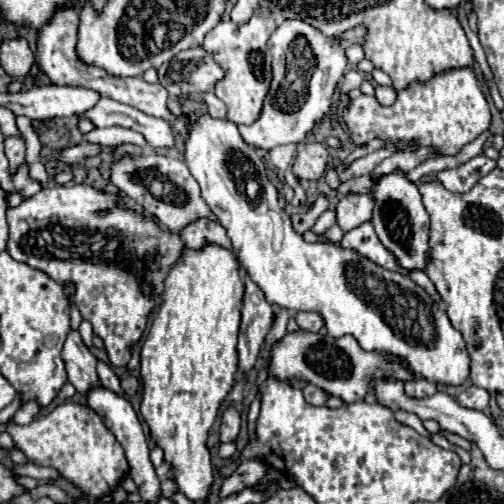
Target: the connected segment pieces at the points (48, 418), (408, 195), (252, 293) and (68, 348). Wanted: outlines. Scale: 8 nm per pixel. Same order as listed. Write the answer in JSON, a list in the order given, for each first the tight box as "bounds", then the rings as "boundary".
[{"bounds":[6,401,128,503],"boundary":[[[68,401],[54,407],[48,415],[34,419],[30,425],[14,425],[8,421],[6,431],[12,435],[16,449],[20,449],[32,463],[58,469],[62,477],[70,479],[88,495],[90,503],[94,503],[96,497],[106,495],[128,475],[128,461],[122,445],[104,421],[86,405]]]},{"bounds":[372,173,430,271],"boundary":[[[392,173],[374,181],[372,195],[376,197],[376,207],[372,215],[372,225],[382,241],[382,245],[394,253],[398,265],[406,271],[424,271],[430,259],[430,221],[422,205],[418,187],[406,179],[404,173]]]},{"bounds":[238,275,272,371],"boundary":[[[246,275],[244,277],[244,299],[242,299],[242,323],[238,337],[238,367],[248,371],[258,361],[258,351],[272,327],[272,305],[266,301],[258,285]]]},{"bounds":[62,331,102,395],"boundary":[[[70,331],[68,339],[64,343],[64,349],[62,349],[62,359],[66,363],[68,381],[76,387],[78,393],[88,395],[92,389],[102,385],[98,371],[96,371],[98,359],[82,343],[78,331]]]}]

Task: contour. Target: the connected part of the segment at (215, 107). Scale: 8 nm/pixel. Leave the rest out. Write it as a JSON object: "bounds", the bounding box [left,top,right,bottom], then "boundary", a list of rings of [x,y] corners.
{"bounds":[200,91,226,119],"boundary":[[[212,91],[202,93],[200,99],[206,103],[210,117],[214,117],[214,119],[224,119],[224,117],[226,117],[226,105],[224,105]]]}

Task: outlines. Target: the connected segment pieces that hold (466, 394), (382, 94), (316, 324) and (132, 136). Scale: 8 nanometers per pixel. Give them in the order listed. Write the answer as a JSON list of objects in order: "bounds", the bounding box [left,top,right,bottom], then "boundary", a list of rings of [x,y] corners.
[{"bounds":[456,385,488,409],"boundary":[[[470,385],[468,389],[464,389],[456,401],[462,405],[462,407],[468,407],[468,409],[484,409],[488,407],[488,391],[486,389],[480,389],[476,385]]]},{"bounds":[376,85,396,105],"boundary":[[[378,85],[378,87],[376,87],[376,91],[378,91],[376,99],[378,99],[382,105],[392,105],[392,103],[396,101],[396,91],[394,91],[392,87],[384,87],[384,85]]]},{"bounds":[296,313,322,333],"boundary":[[[298,313],[296,315],[296,323],[300,325],[300,329],[310,331],[310,333],[318,333],[320,327],[322,327],[318,313]]]},{"bounds":[82,127,148,149],"boundary":[[[110,127],[110,129],[94,129],[86,135],[82,135],[84,141],[90,141],[90,143],[108,143],[108,145],[120,145],[120,143],[134,143],[134,145],[140,145],[144,149],[148,149],[148,143],[146,139],[132,131],[132,129],[124,129],[124,127]]]}]

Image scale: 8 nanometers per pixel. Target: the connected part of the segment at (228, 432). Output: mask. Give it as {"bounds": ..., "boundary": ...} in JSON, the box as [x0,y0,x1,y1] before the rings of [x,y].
{"bounds":[220,409,240,443],"boundary":[[[228,409],[222,415],[222,425],[220,425],[220,441],[230,443],[236,441],[240,433],[240,413],[236,409]]]}

